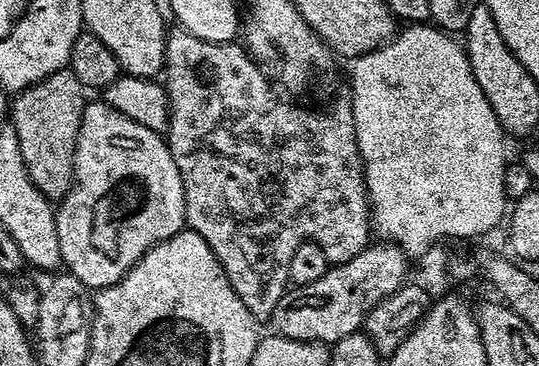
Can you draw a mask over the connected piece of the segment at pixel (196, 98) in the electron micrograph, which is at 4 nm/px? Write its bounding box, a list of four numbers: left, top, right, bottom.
[163,28,373,320]

